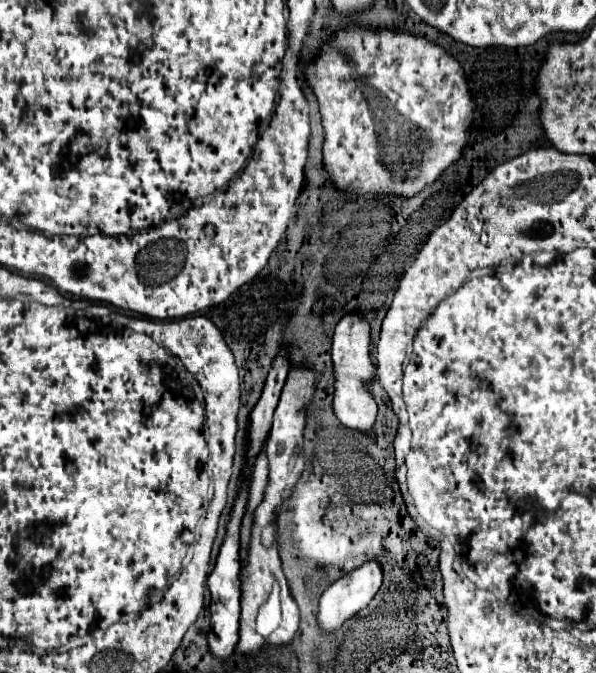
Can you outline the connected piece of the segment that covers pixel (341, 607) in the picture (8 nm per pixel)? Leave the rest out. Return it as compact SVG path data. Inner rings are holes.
M370 561L354 571L350 571L348 575L340 577L336 583L332 583L320 597L320 605L318 605L318 627L326 633L332 635L338 631L338 627L342 627L348 619L352 619L356 613L360 613L378 593L382 585L382 569L378 563Z

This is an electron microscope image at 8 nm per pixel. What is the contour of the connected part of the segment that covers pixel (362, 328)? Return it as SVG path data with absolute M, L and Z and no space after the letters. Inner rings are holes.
M346 313L334 331L332 341L332 363L336 371L336 391L334 391L334 413L336 417L352 429L368 433L376 421L376 403L372 395L364 389L364 383L372 379L374 367L370 359L370 323L360 313Z

